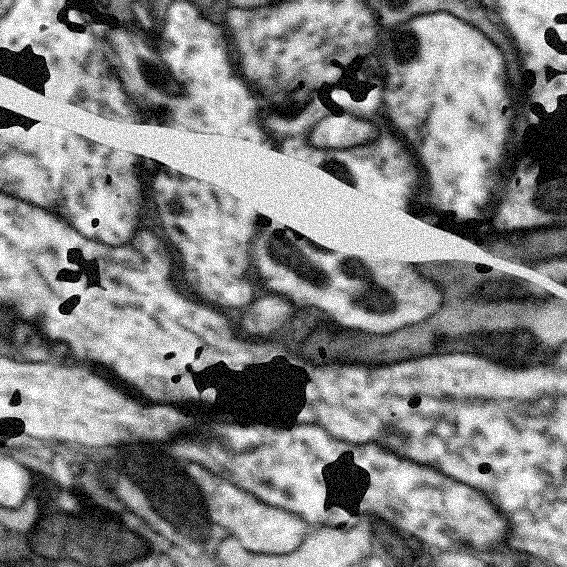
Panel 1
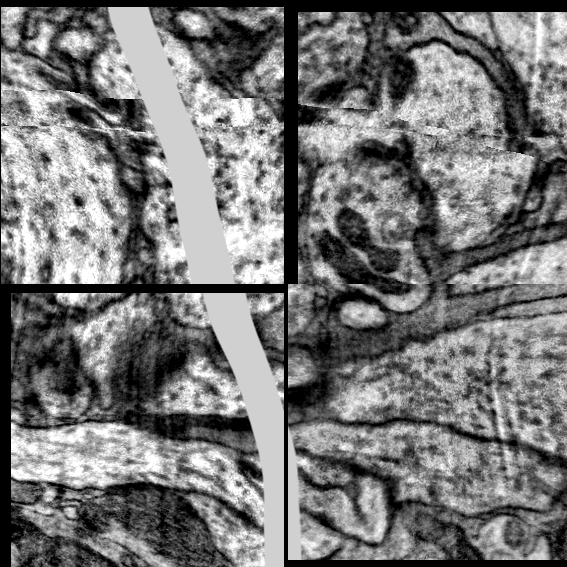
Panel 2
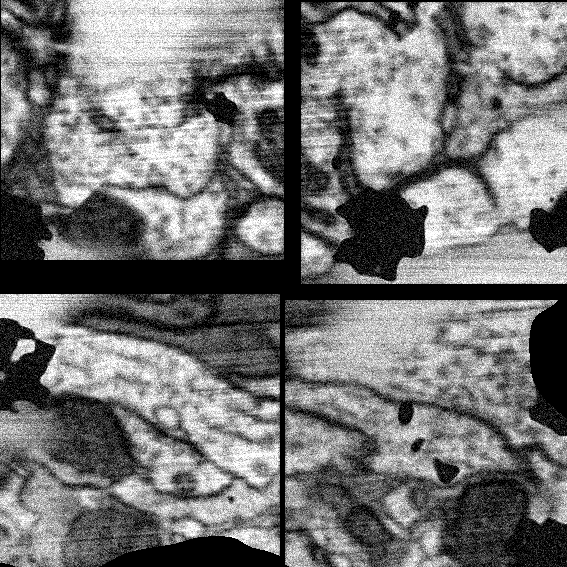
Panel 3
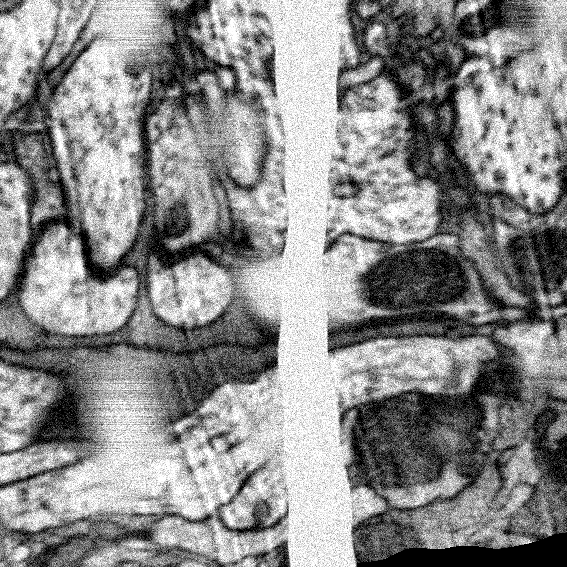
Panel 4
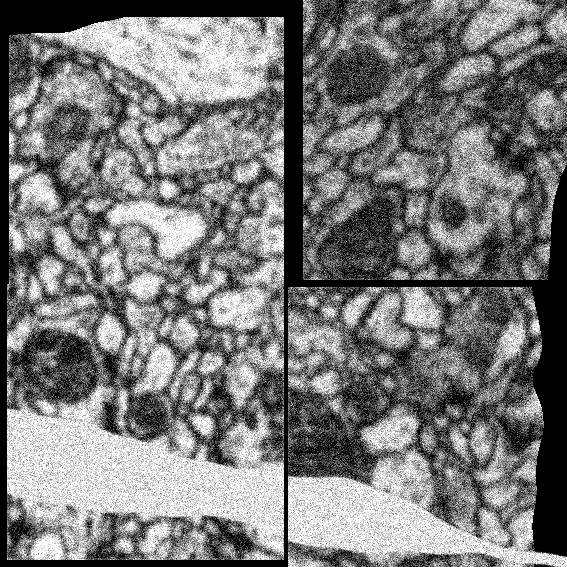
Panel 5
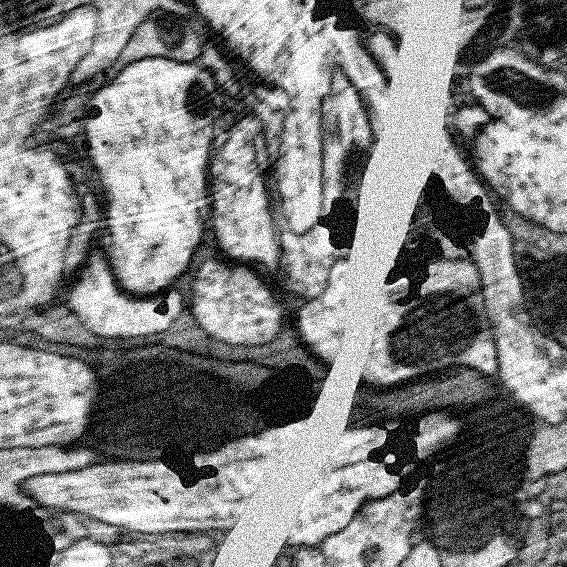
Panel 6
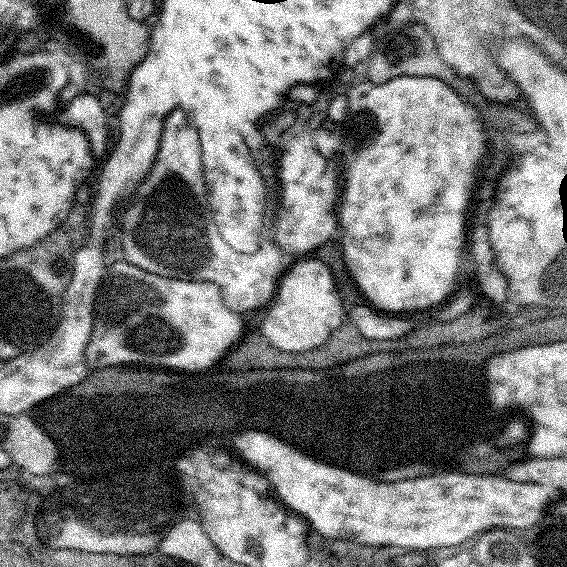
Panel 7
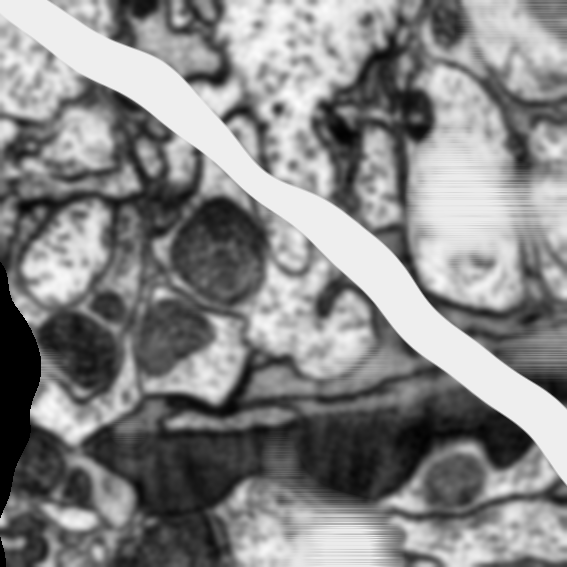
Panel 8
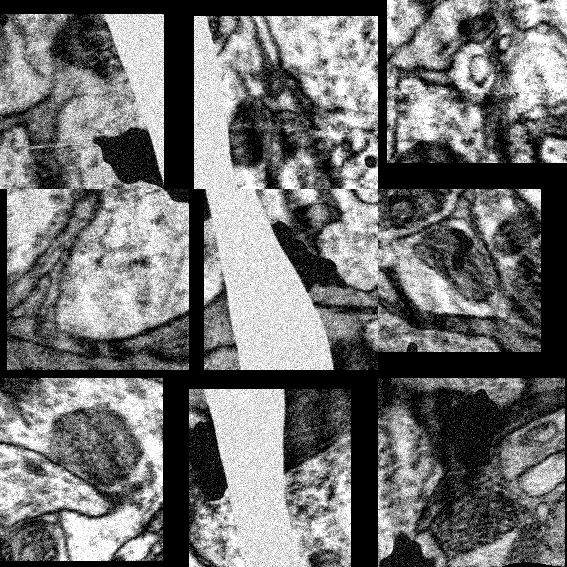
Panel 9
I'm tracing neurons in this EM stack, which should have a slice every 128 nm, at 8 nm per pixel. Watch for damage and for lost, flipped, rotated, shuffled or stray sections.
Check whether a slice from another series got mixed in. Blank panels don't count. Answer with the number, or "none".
5

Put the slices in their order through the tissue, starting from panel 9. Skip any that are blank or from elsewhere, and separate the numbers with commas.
9, 8, 7, 6, 4, 3, 2, 1

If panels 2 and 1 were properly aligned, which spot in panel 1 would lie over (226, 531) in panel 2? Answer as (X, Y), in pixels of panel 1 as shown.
(225, 504)

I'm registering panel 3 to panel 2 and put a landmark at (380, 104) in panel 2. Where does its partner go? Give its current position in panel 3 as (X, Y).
(276, 43)

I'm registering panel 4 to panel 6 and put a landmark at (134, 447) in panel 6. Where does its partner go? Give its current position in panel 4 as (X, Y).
(45, 454)

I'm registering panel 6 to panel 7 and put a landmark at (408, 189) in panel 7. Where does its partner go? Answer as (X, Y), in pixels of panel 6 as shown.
(160, 184)

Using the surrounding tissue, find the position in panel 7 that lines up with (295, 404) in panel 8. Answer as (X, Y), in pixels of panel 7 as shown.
(261, 367)

